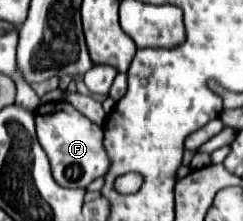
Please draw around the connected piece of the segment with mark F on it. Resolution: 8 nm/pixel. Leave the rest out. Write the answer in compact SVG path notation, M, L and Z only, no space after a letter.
M59 100L39 106L35 114L35 124L39 144L49 156L53 178L55 182L59 182L59 186L65 188L89 186L95 178L105 176L107 170L111 168L111 160L107 158L107 152L103 148L103 128L85 118L69 102Z

